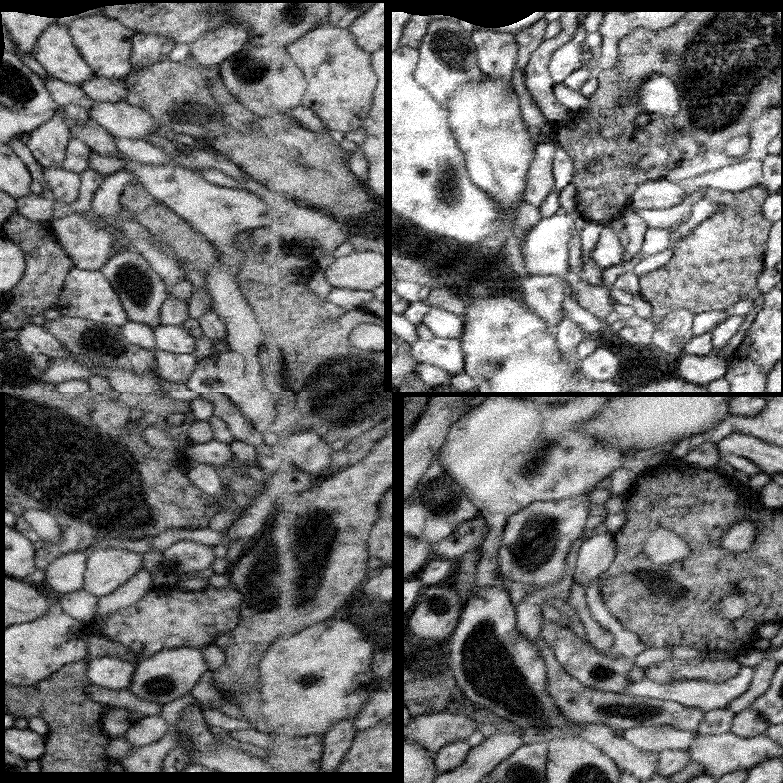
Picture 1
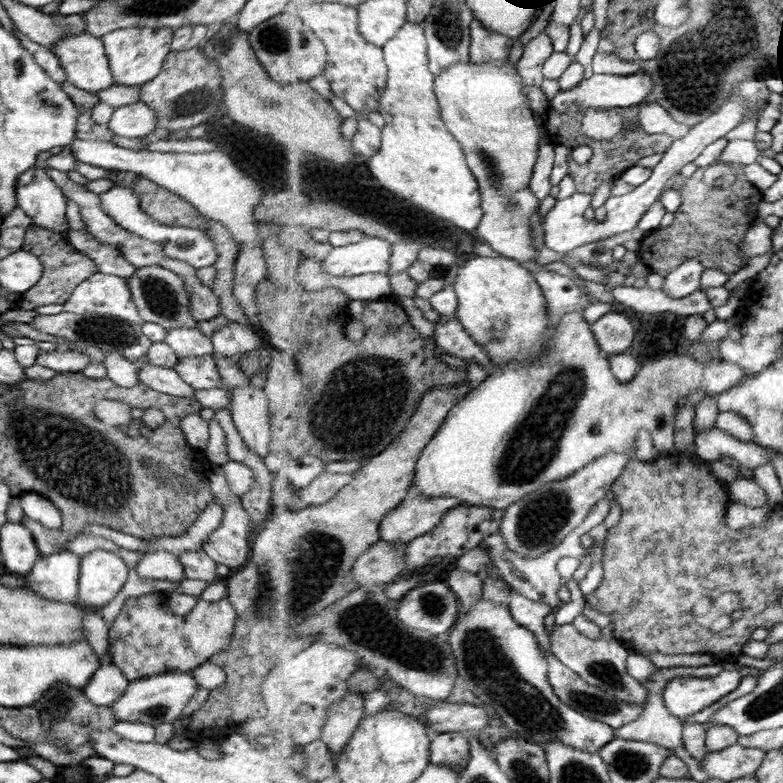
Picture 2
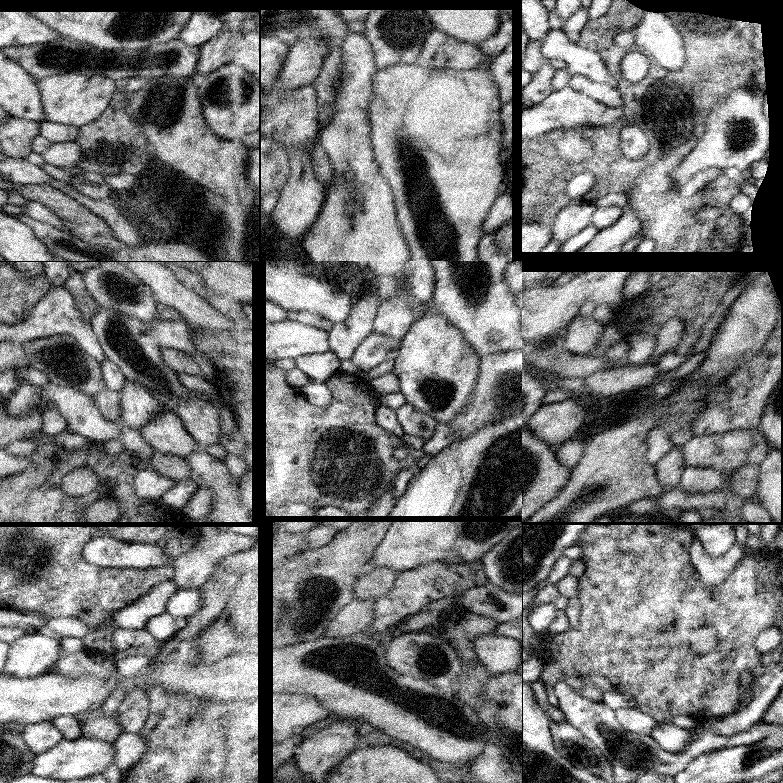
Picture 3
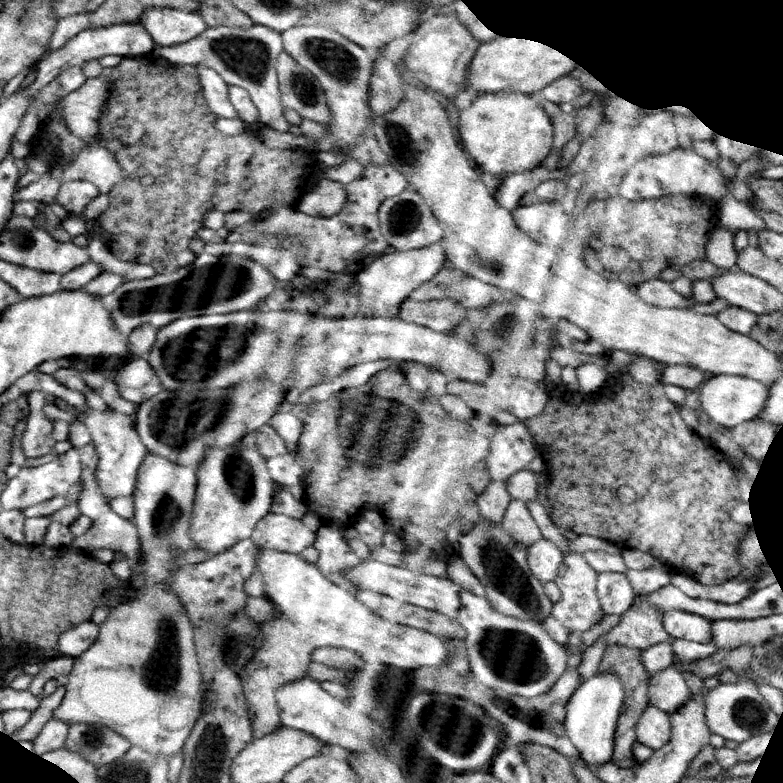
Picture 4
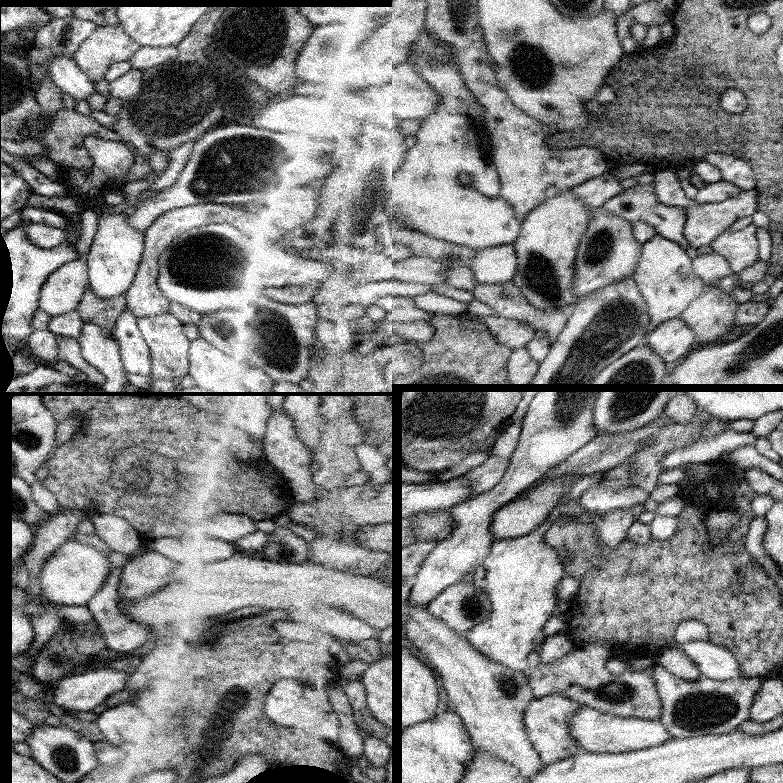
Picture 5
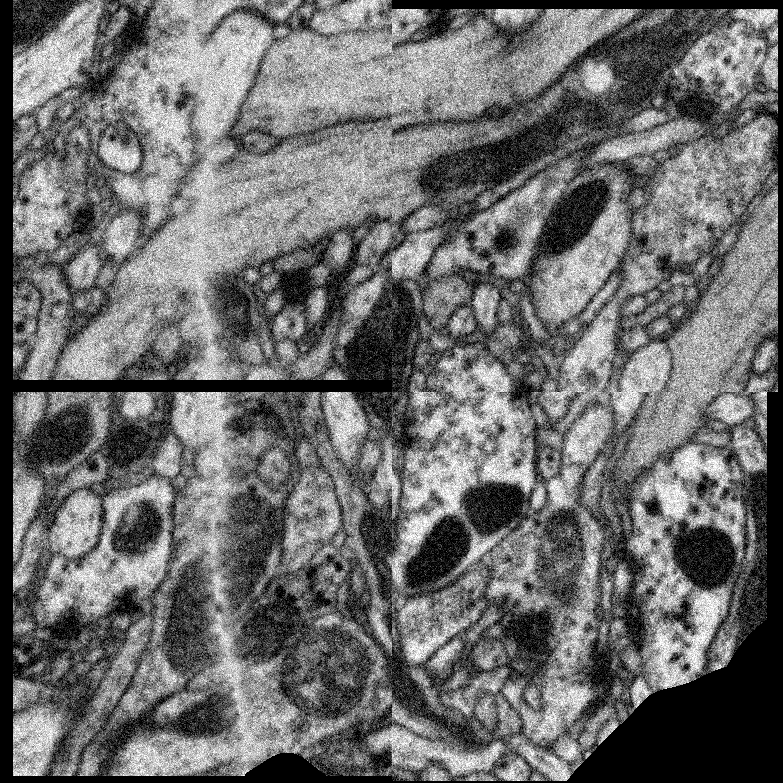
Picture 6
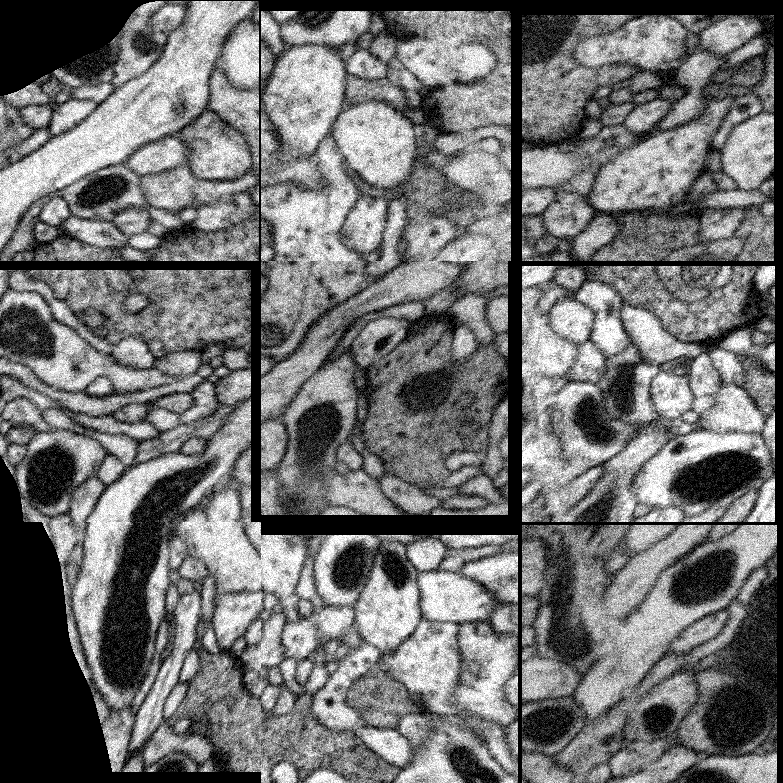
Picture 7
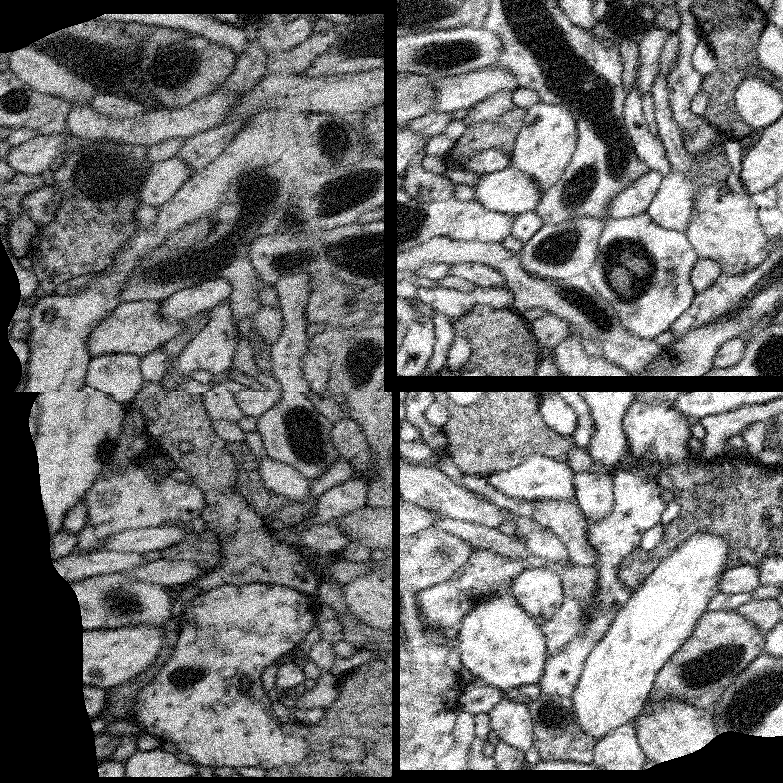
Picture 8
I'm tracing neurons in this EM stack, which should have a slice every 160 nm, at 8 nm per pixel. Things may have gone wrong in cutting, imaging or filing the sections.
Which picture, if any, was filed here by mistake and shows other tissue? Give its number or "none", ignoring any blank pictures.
6

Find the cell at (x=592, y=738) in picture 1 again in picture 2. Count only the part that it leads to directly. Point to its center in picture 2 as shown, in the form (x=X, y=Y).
(x=632, y=765)

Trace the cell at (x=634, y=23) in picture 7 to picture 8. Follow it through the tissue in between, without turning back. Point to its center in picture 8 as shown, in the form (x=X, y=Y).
(x=227, y=634)

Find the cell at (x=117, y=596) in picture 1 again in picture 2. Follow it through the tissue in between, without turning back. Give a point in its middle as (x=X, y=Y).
(x=156, y=566)

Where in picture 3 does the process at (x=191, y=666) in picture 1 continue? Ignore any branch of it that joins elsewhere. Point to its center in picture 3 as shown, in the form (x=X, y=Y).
(x=74, y=759)

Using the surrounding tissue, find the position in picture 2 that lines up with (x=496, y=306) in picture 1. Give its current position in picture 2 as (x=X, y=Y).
(x=500, y=281)

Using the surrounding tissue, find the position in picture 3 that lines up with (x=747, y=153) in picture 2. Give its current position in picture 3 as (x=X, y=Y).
(x=734, y=188)

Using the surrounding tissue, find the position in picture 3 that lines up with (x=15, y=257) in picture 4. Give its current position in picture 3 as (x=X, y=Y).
(x=742, y=462)

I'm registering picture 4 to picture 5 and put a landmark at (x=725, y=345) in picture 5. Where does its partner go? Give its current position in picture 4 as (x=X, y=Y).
(x=85, y=352)

